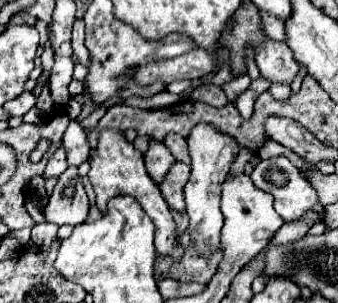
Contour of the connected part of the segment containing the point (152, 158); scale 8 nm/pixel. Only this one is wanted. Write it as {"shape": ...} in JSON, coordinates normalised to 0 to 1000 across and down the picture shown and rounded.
{"shape":[[[456,462],[444,469],[444,495],[426,508],[426,528],[432,528],[438,574],[450,581],[450,594],[467,601],[467,614],[485,594],[485,574],[497,574],[497,561],[509,554],[509,535],[521,535],[485,475]]]}

